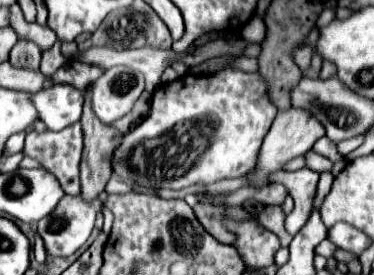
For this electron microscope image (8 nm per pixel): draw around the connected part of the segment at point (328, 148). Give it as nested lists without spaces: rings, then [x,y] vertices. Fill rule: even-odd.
[[[320,137],[318,139],[318,143],[312,147],[316,153],[320,153],[320,155],[324,155],[324,157],[328,157],[328,159],[332,159],[334,163],[340,159],[340,155],[338,155],[338,151],[336,151],[336,145],[328,139],[328,137]]]

